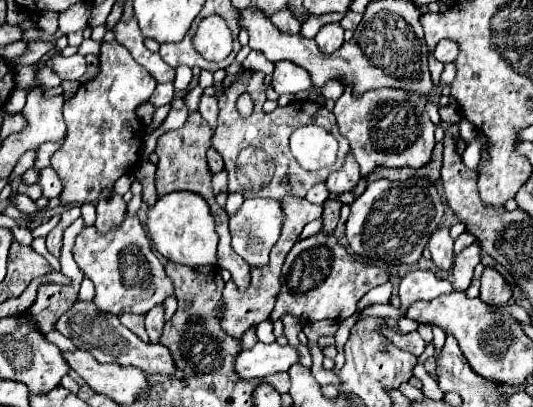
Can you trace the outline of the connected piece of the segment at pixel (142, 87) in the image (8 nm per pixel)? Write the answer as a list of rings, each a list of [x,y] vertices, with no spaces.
[[[117,41],[103,43],[99,75],[89,83],[83,83],[63,107],[67,139],[51,159],[51,167],[63,181],[63,205],[95,203],[105,187],[111,189],[121,175],[131,173],[133,167],[137,167],[145,125],[139,121],[135,109],[149,101],[155,87],[157,81],[151,73],[127,55],[123,45]]]

